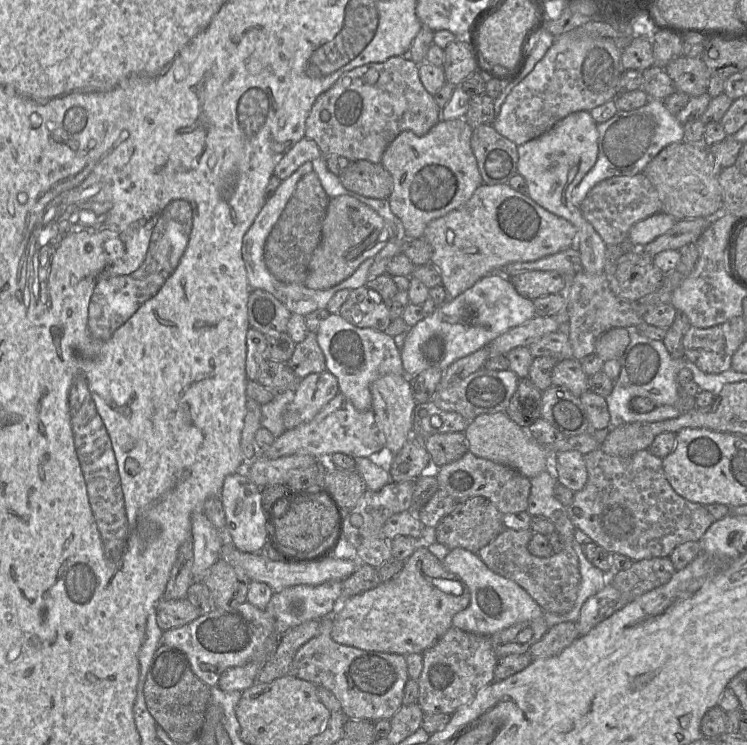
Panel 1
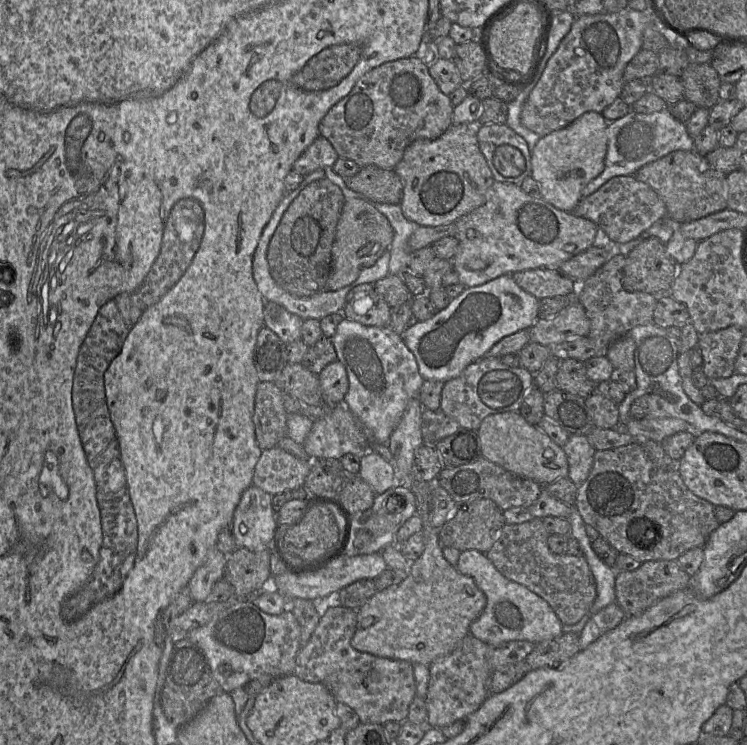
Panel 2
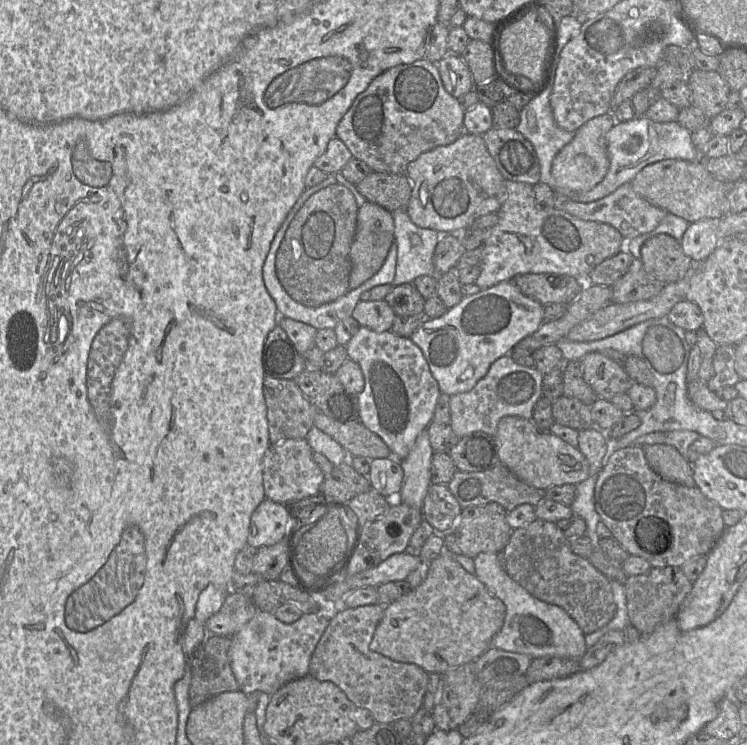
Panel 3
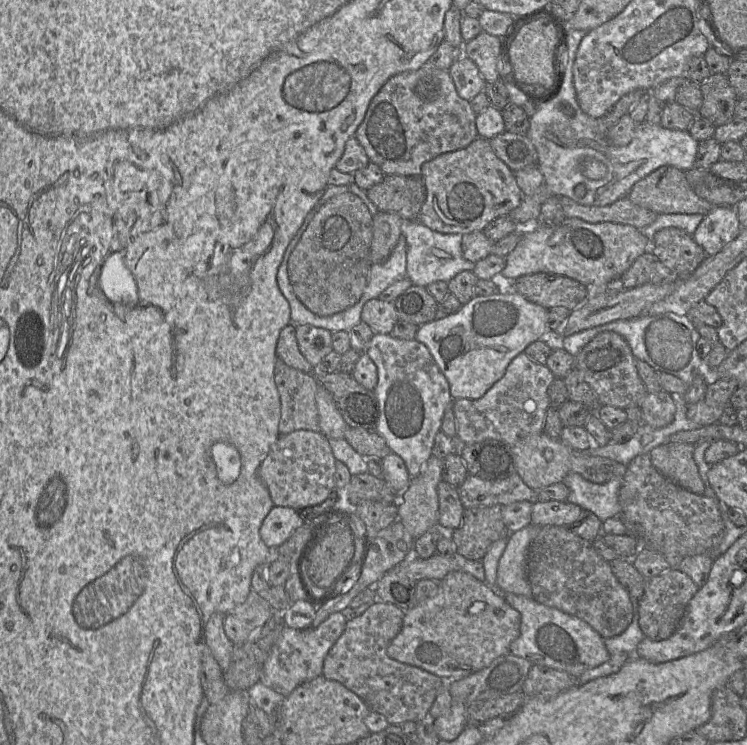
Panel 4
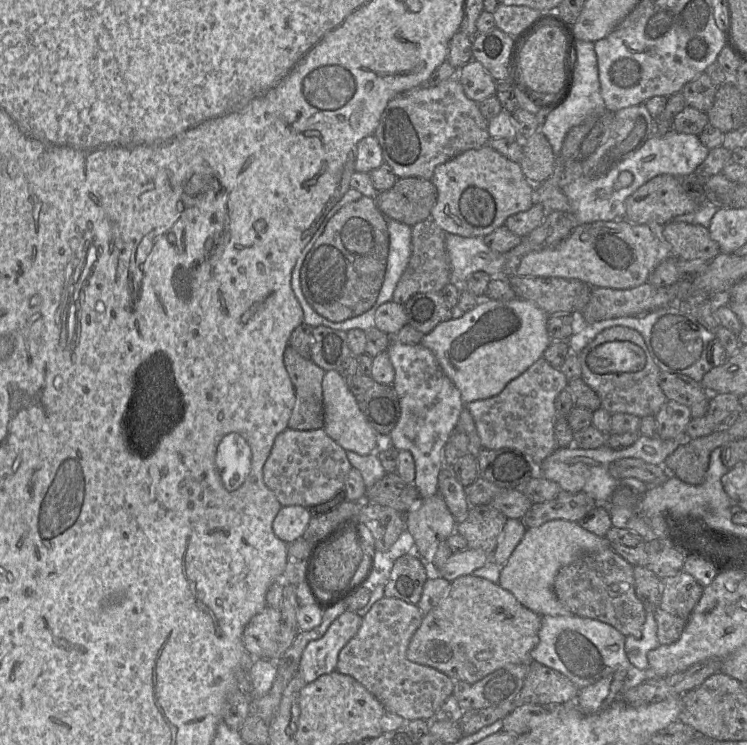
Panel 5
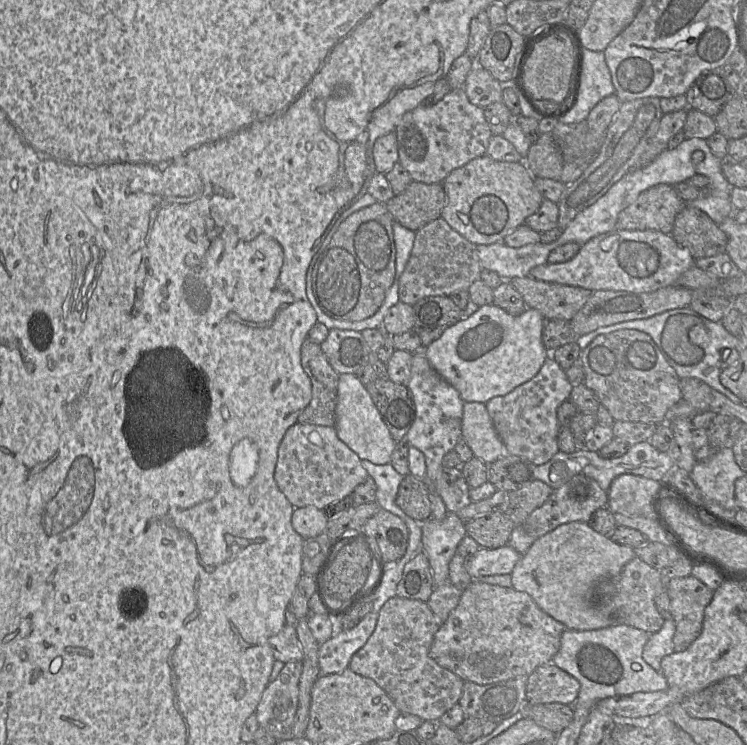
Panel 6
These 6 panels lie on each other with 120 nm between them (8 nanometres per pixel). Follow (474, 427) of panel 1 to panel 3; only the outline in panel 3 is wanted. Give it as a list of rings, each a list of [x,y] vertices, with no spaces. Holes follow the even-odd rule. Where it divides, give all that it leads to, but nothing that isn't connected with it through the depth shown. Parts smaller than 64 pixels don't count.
[[[518,416],[503,417],[494,440],[501,463],[529,486],[546,490],[552,486],[576,485],[591,476],[589,463],[578,448],[551,432],[539,430],[531,420]]]

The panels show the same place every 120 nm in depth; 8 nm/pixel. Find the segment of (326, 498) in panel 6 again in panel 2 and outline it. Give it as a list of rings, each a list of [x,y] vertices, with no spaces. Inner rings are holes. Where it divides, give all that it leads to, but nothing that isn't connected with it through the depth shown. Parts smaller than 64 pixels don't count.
[[[279,447],[264,450],[253,473],[253,485],[270,495],[303,487],[312,460],[302,460]]]

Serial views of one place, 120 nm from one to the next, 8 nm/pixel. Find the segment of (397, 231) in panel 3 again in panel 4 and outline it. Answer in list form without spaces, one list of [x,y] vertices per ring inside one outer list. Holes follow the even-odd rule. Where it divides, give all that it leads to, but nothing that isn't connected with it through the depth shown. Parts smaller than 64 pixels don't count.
[[[403,220],[401,235],[407,242],[406,277],[413,285],[427,287],[436,281],[448,282],[462,271],[472,271],[475,263],[467,260],[462,252],[463,234],[434,231],[419,220]]]

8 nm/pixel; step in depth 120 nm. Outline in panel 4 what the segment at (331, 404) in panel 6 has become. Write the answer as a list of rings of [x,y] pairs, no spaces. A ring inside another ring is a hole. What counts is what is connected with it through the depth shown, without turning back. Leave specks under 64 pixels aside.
[[[277,359],[274,380],[281,402],[279,435],[298,430],[319,432],[317,376],[294,369]]]

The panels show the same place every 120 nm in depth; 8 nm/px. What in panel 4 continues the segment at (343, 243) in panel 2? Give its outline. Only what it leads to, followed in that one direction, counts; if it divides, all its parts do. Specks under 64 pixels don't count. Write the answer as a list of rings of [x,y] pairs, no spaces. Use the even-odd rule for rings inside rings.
[[[379,211],[373,216],[370,259],[372,264],[385,262],[395,248],[403,219],[394,213]]]

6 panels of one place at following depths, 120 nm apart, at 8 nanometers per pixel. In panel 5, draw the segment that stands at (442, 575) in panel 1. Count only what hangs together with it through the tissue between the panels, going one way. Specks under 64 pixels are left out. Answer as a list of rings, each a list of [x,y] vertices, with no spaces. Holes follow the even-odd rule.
[[[473,575],[460,576],[450,582],[448,592],[438,605],[424,614],[420,626],[411,638],[406,656],[414,663],[446,674],[453,681],[475,683],[507,664],[530,663],[530,652],[539,641],[541,617],[523,606],[499,584]]]

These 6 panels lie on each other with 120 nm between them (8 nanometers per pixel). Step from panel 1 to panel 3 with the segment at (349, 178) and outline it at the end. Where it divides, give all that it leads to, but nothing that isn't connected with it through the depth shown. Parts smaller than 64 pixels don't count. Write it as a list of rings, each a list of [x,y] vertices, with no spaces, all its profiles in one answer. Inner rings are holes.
[[[372,171],[356,184],[358,192],[368,201],[393,212],[406,210],[412,183],[405,174],[389,174]]]

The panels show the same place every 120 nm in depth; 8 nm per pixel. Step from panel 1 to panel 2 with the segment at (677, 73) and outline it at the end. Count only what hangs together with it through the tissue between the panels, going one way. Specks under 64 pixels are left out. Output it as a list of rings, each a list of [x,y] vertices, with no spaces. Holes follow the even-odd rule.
[[[688,63],[679,79],[684,87],[684,97],[696,107],[710,109],[720,100],[722,81],[710,63]]]

